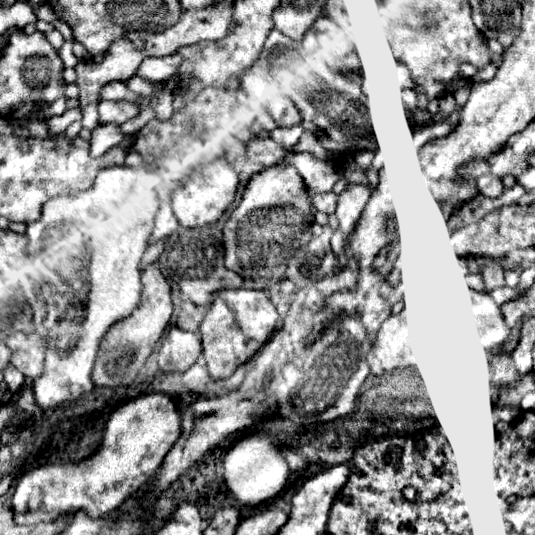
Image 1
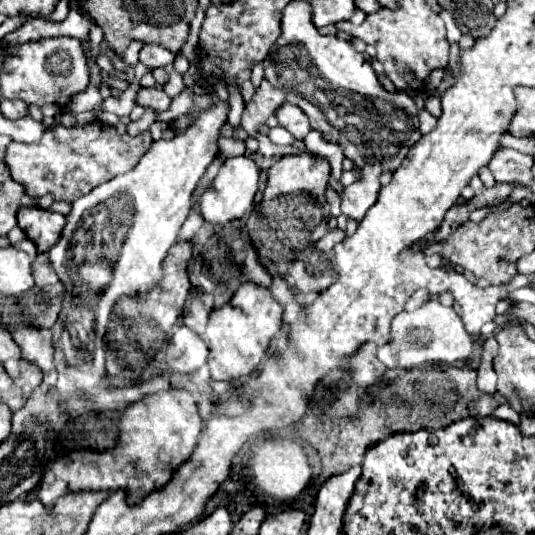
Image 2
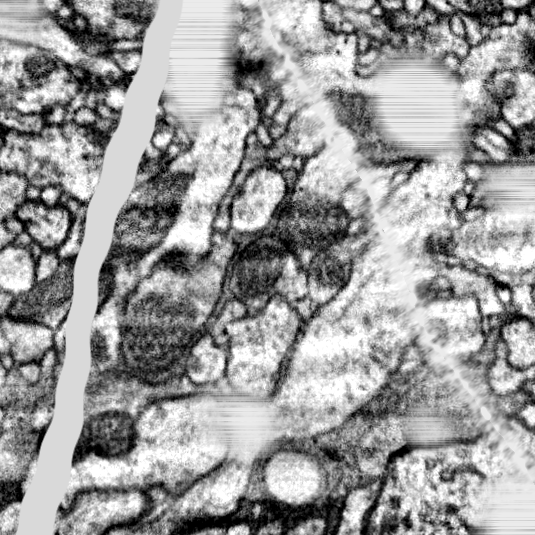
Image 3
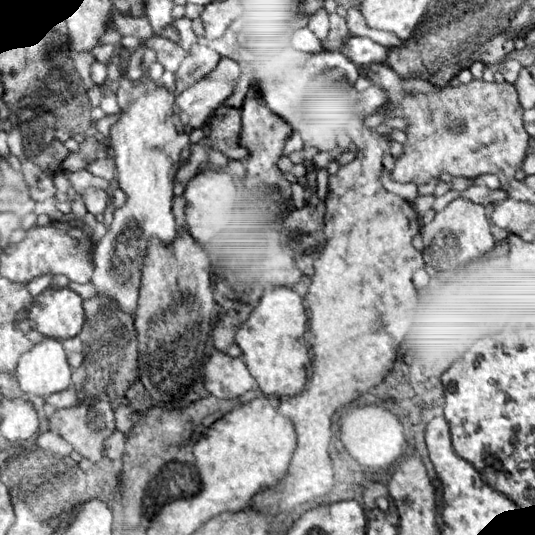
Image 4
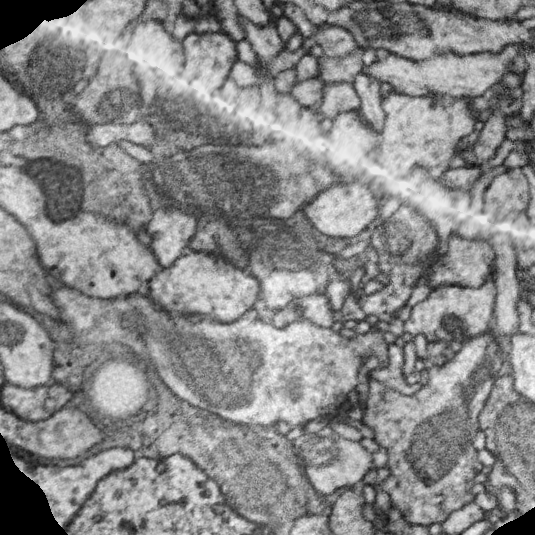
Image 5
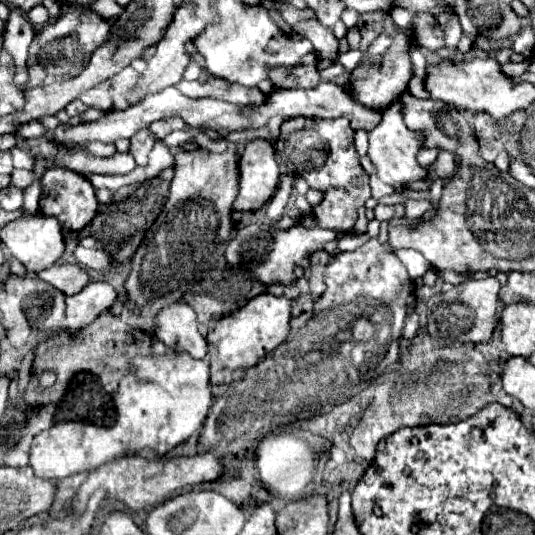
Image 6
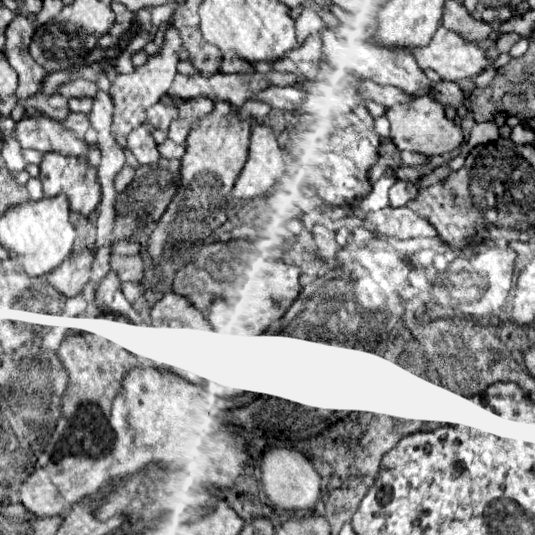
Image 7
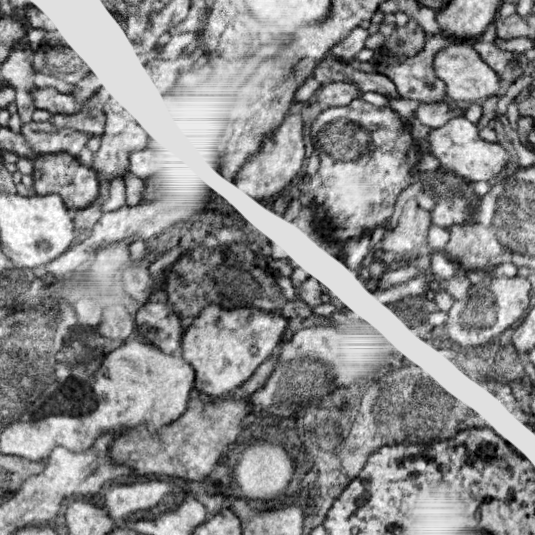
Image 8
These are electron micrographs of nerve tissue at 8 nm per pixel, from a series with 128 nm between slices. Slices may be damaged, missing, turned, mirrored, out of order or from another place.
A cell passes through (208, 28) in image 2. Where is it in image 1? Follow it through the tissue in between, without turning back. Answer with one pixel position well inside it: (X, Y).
(221, 62)

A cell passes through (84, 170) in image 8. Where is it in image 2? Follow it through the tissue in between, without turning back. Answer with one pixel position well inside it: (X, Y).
(45, 227)

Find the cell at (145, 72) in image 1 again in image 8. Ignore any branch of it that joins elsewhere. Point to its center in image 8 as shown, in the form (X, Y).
(57, 103)

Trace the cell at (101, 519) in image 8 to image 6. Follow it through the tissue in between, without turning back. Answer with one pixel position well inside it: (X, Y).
(119, 533)

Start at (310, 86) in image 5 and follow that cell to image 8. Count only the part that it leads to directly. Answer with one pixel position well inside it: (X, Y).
(146, 164)

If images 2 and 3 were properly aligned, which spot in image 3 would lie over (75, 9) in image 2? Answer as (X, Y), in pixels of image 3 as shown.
(53, 8)

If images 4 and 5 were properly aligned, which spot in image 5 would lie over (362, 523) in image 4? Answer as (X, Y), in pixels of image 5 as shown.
(27, 383)

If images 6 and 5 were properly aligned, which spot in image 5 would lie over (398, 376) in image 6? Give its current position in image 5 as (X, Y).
(250, 439)

